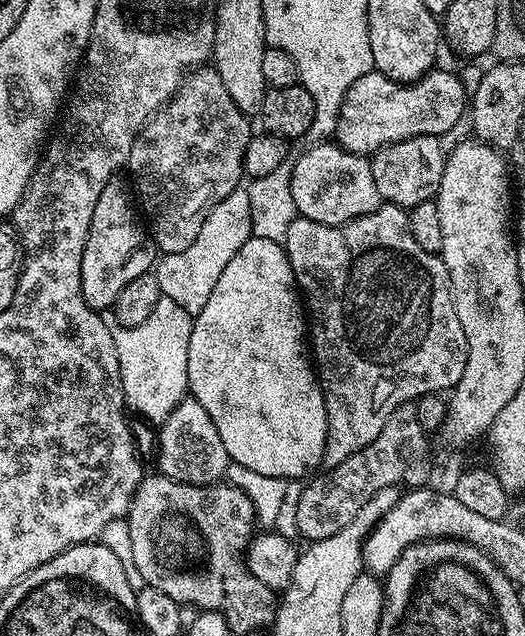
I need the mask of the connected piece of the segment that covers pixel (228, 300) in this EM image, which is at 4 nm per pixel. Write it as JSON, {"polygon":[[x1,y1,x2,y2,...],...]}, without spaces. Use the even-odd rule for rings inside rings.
{"polygon":[[252,236,245,243,245,247,241,247,241,251,237,251,237,255,229,259,225,271,221,271,221,279,217,279,217,287,213,287,213,295,209,295,209,303,205,303,201,312,194,314,187,360,187,388,190,396,205,407,210,419,216,424,217,433,221,435,230,460,257,471,258,474,303,479,312,471,318,470,323,460,327,438,327,408,323,398,323,386,319,384,316,370,309,360,308,350,307,353,303,350,303,337,305,341,305,309,301,304,301,293,296,286,286,248,280,242]]}

